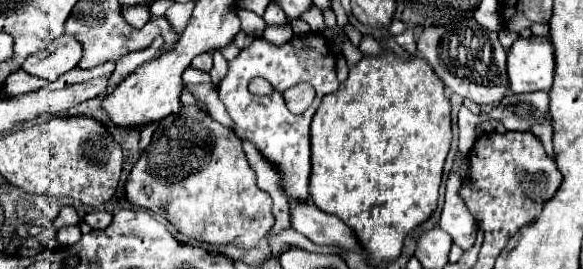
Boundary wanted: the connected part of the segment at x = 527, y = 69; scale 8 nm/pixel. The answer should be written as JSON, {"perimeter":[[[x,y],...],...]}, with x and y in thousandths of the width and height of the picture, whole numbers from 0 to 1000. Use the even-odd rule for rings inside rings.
{"perimeter":[[[889,138],[871,182],[871,323],[878,346],[940,338],[950,286],[950,182],[937,138]]]}

